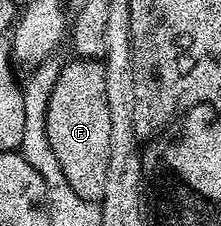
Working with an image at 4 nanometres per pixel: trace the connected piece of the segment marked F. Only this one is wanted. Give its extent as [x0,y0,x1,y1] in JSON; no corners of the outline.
[45,58,109,204]

